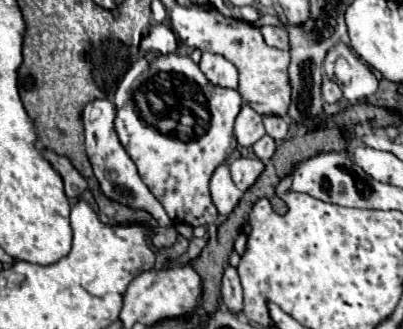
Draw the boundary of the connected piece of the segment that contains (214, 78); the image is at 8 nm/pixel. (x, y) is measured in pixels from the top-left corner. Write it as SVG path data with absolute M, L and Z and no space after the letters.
M203 53L199 67L211 83L237 89L237 69L225 57L215 53Z

